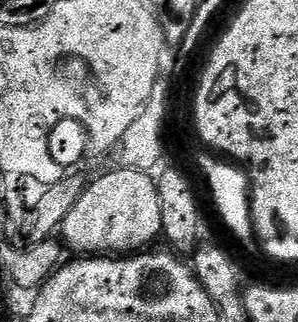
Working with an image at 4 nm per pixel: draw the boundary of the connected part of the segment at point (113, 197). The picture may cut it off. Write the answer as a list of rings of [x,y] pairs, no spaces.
[[[117,169],[100,175],[85,186],[84,192],[74,202],[70,213],[62,224],[63,242],[73,247],[76,253],[136,253],[147,243],[152,243],[162,235],[162,205],[158,201],[156,179],[147,171]]]

